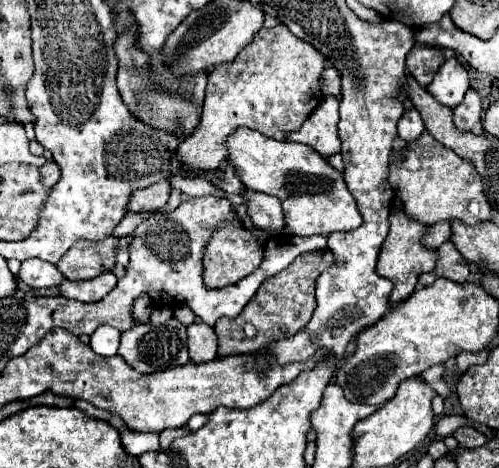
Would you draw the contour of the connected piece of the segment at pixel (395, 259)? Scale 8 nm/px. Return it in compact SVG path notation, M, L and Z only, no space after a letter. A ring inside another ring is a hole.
M403 210L393 212L389 216L389 224L391 224L391 228L389 228L389 234L387 234L383 246L381 246L379 260L377 260L377 274L393 282L393 290L389 294L389 304L395 306L413 294L419 274L431 272L435 268L435 250L429 250L421 244L421 238L423 238L427 226L417 224Z

